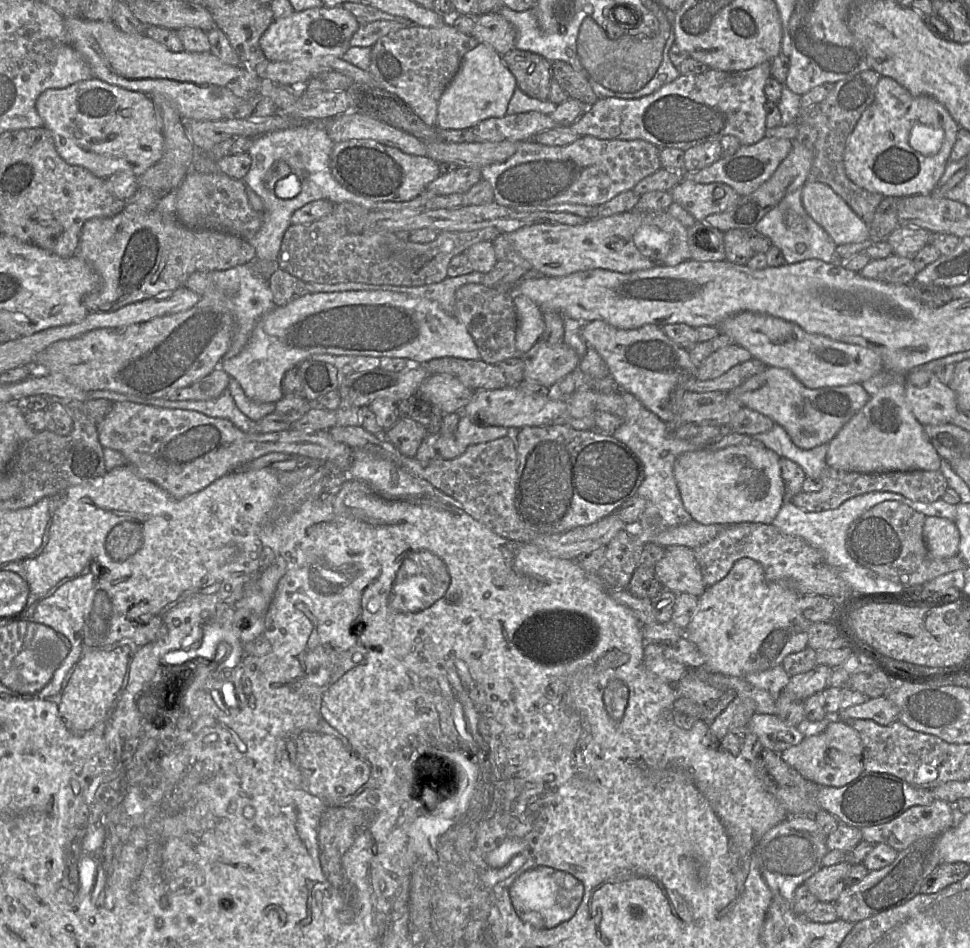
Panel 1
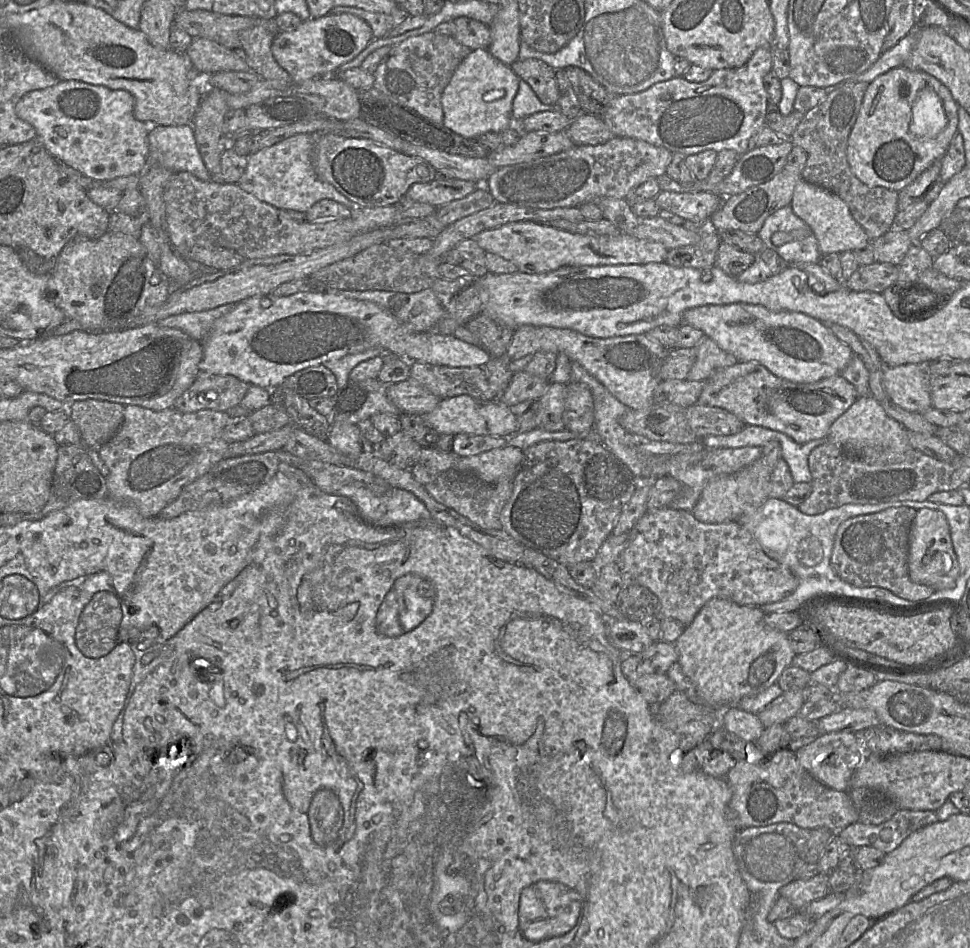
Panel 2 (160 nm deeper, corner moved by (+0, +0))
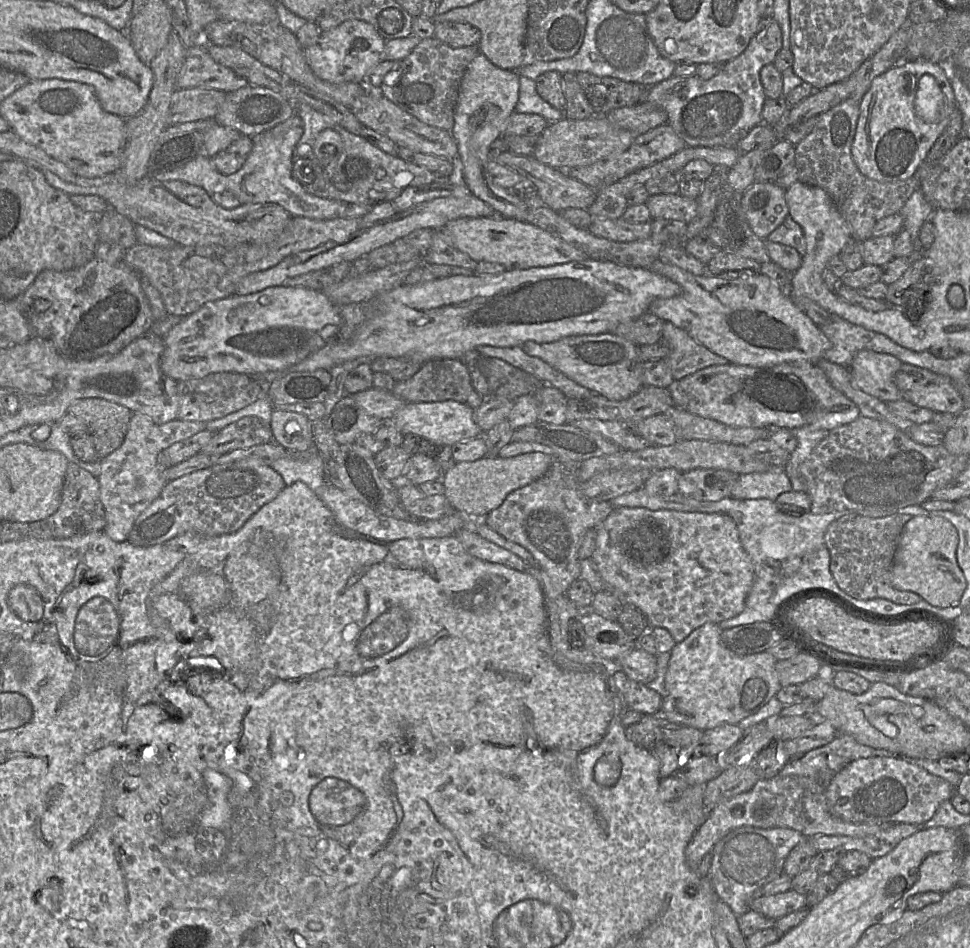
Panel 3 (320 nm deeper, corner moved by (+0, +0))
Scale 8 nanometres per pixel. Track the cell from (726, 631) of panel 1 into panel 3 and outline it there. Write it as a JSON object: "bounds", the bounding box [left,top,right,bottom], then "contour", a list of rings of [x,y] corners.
{"bounds":[660,622,782,731],"contour":[[[707,622],[671,649],[664,679],[667,696],[663,698],[660,710],[660,716],[669,722],[702,731],[723,724],[738,724],[758,712],[782,687],[775,668],[777,660],[768,651],[739,656],[723,644],[721,633],[722,629],[717,623]]]}

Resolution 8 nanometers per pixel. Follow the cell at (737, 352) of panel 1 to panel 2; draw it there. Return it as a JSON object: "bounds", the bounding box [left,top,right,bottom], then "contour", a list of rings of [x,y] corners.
{"bounds":[686,337,739,381],"contour":[[[703,337],[694,348],[696,360],[686,378],[690,381],[706,381],[714,371],[739,362],[733,354],[720,348],[709,337]]]}

